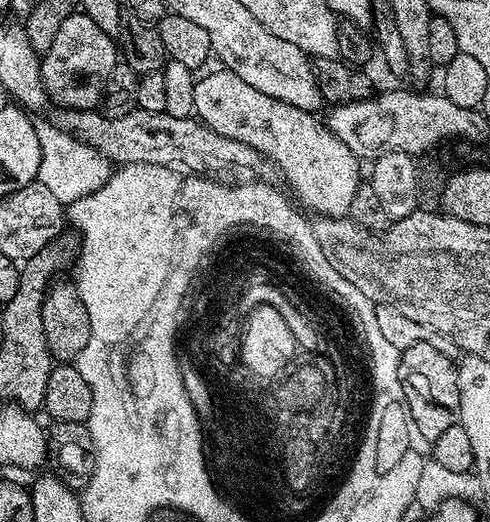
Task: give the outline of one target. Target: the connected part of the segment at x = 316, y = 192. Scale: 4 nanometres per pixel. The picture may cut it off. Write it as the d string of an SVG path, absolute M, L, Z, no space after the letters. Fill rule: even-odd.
M216 68L213 74L196 82L192 109L195 117L208 126L213 135L232 138L228 140L269 158L288 181L291 197L305 211L313 210L313 215L321 218L347 215L350 200L354 200L354 192L362 185L361 163L338 136L329 132L321 119L320 122L316 119L319 117L315 113L274 100L223 68Z

